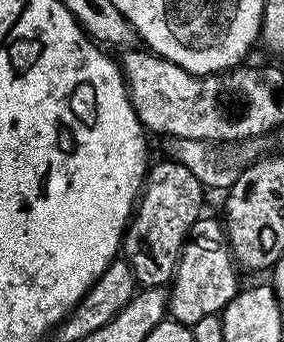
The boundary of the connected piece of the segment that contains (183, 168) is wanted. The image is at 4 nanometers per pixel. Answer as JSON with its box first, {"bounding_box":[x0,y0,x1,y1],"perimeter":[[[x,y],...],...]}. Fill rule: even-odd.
{"bounding_box":[122,160,204,289],"perimeter":[[[183,160],[160,162],[149,168],[142,196],[124,231],[122,257],[134,271],[137,286],[149,289],[155,285],[167,286],[176,274],[180,254],[189,240],[190,227],[202,215],[204,185],[196,178],[191,164]]]}

